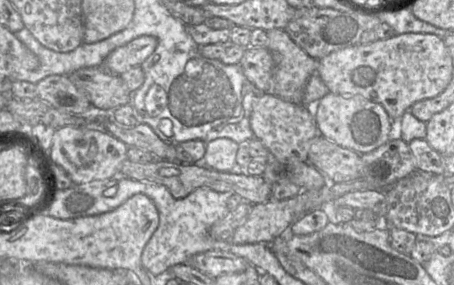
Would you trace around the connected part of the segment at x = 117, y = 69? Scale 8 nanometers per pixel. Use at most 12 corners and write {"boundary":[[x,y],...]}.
{"boundary":[[140,36],[112,51],[103,63],[121,75],[156,49],[154,36]]}

